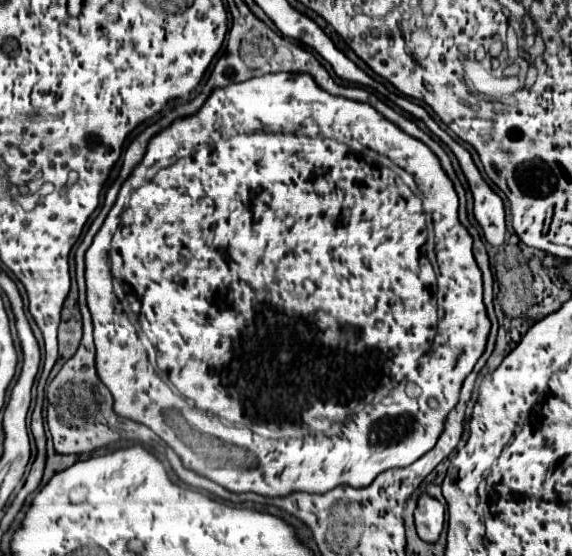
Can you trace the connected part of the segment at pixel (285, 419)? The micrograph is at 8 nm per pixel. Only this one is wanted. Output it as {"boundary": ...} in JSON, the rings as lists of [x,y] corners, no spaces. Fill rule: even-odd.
{"boundary":[[[263,75],[221,91],[213,91],[199,113],[175,121],[169,129],[151,139],[145,158],[122,184],[115,204],[85,253],[86,298],[93,315],[95,365],[101,381],[113,393],[115,411],[121,417],[151,427],[187,467],[237,493],[253,491],[265,497],[281,497],[293,491],[323,493],[341,483],[367,487],[379,473],[391,467],[407,467],[415,463],[437,443],[445,417],[459,401],[465,377],[485,351],[491,329],[483,305],[481,271],[471,253],[473,239],[457,219],[457,205],[459,201],[451,179],[445,175],[439,159],[425,143],[403,133],[367,103],[323,93],[317,89],[311,75]],[[153,165],[157,165],[159,171],[151,181],[144,183],[145,172]],[[305,183],[313,183],[313,191],[317,191],[317,199],[321,199],[321,203],[305,203]],[[427,213],[431,214],[435,227],[439,271],[449,283],[441,303],[437,301],[437,275],[423,249]],[[120,215],[121,223],[117,223]],[[117,228],[119,237],[115,235],[112,241]],[[385,235],[389,235],[393,243],[385,243]],[[113,279],[131,289],[127,299],[129,307],[139,315],[139,331],[133,327],[133,321],[125,315],[121,301],[113,293]],[[403,379],[421,387],[419,401],[407,397],[405,387],[395,387]],[[429,397],[439,401],[437,409],[429,407]]]}

